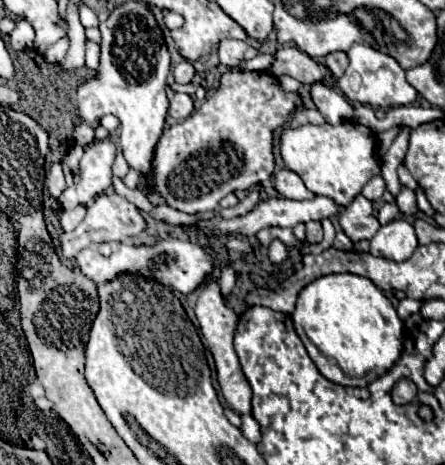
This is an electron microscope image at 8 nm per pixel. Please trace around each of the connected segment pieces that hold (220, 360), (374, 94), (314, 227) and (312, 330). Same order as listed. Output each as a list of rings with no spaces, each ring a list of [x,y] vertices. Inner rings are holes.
[[[209,281],[207,285],[201,287],[199,301],[197,301],[197,307],[195,307],[195,315],[199,319],[199,325],[201,325],[205,339],[209,343],[209,349],[213,353],[213,359],[215,359],[215,365],[217,365],[217,381],[221,385],[221,393],[223,393],[227,405],[233,411],[237,411],[239,415],[249,415],[251,413],[251,385],[245,379],[241,365],[239,365],[239,359],[237,359],[237,353],[233,349],[233,333],[237,329],[237,315],[225,305],[217,283]]]
[[[355,43],[349,51],[347,51],[351,63],[347,67],[347,71],[343,73],[343,77],[337,81],[337,85],[341,87],[341,91],[347,95],[349,101],[359,101],[363,105],[371,105],[373,109],[389,109],[389,107],[403,107],[403,105],[411,105],[417,99],[417,91],[413,85],[409,85],[407,77],[405,77],[405,69],[389,55],[367,47],[367,45],[359,45]]]
[[[309,221],[307,223],[307,243],[321,243],[323,241],[323,229],[319,221]]]
[[[351,273],[341,275],[327,275],[319,277],[313,283],[309,283],[297,299],[297,309],[291,315],[297,335],[301,337],[303,345],[309,351],[309,357],[317,365],[317,369],[331,381],[339,385],[353,385],[353,387],[367,387],[371,381],[375,381],[381,375],[381,369],[385,367],[385,373],[399,361],[403,351],[403,321],[399,319],[395,307],[391,301],[367,279]]]

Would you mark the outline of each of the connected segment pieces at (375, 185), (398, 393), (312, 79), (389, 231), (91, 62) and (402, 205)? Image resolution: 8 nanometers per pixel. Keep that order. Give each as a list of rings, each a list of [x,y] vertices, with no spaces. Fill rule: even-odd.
[[[381,175],[373,177],[373,179],[363,187],[363,191],[361,191],[361,195],[363,195],[363,197],[367,197],[369,201],[379,199],[383,193],[385,193],[385,181],[383,181],[383,177],[381,177]]]
[[[403,378],[394,386],[391,396],[397,405],[418,404],[417,391],[417,387],[411,380]]]
[[[281,47],[275,53],[275,65],[271,69],[267,69],[267,73],[281,77],[281,75],[291,75],[301,83],[317,83],[317,81],[325,81],[331,79],[333,73],[317,63],[315,59],[311,59],[307,53],[299,51],[297,47]]]
[[[395,219],[389,225],[383,225],[377,235],[371,239],[371,255],[379,255],[393,261],[405,261],[417,249],[415,229],[405,219]]]
[[[85,41],[85,65],[89,69],[97,69],[99,67],[99,43],[93,41]]]
[[[403,187],[401,193],[399,193],[399,197],[397,197],[397,207],[399,207],[399,211],[401,211],[403,215],[415,215],[415,213],[419,211],[415,193],[413,193],[411,189]]]

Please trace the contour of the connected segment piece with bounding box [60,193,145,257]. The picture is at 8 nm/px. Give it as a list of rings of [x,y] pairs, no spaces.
[[[101,193],[93,205],[87,207],[85,219],[79,223],[79,227],[71,233],[61,235],[61,248],[64,257],[75,257],[89,243],[97,241],[109,241],[109,243],[119,243],[119,241],[129,241],[131,235],[139,235],[145,229],[145,219],[141,217],[139,209],[133,207],[127,199],[123,199],[117,193]]]

